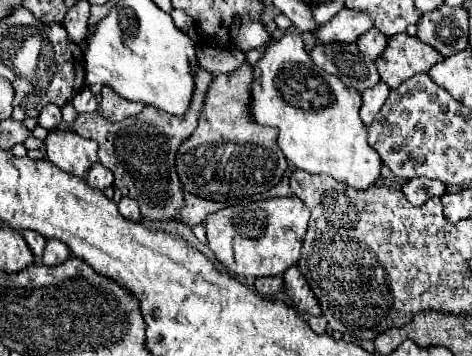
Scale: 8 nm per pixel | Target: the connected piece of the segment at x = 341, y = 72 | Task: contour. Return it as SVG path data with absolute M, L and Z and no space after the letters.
M356 42L316 44L310 56L316 62L316 66L320 66L328 74L338 76L344 84L348 84L350 88L356 88L358 92L372 88L380 82L374 60L360 54Z

